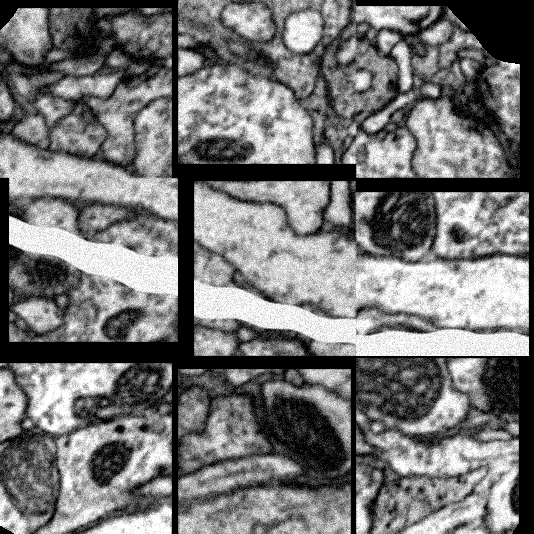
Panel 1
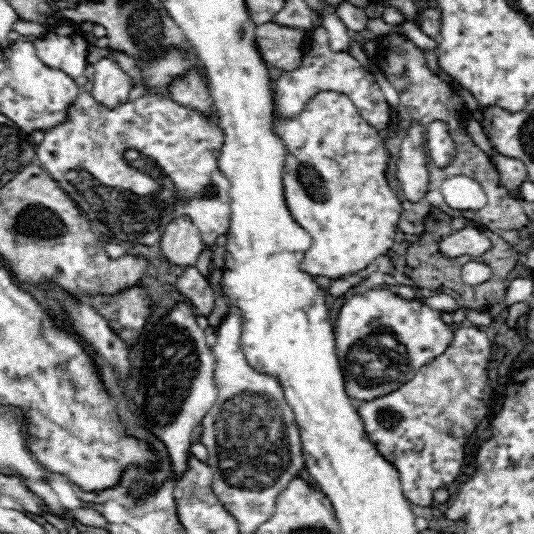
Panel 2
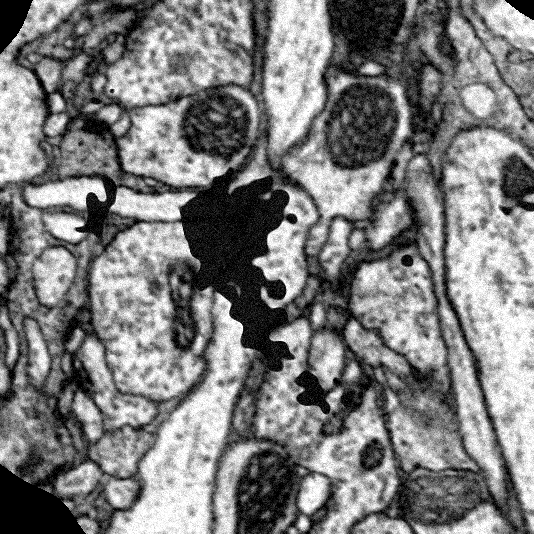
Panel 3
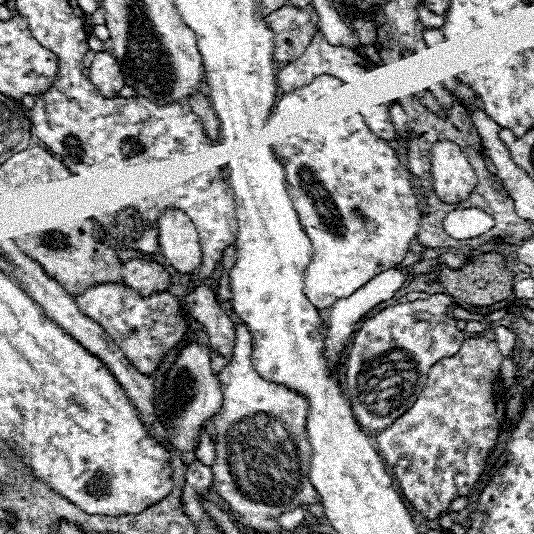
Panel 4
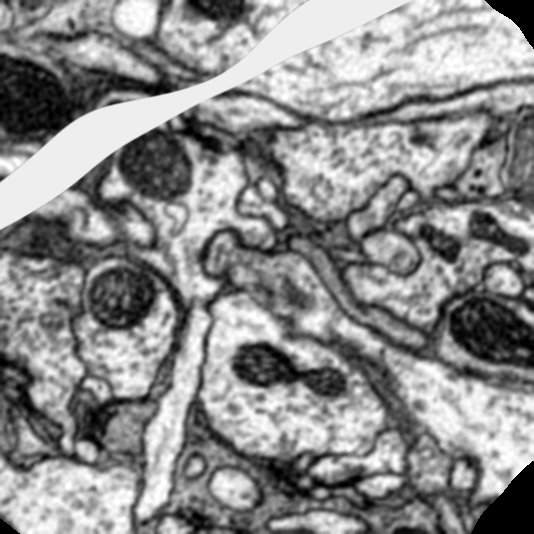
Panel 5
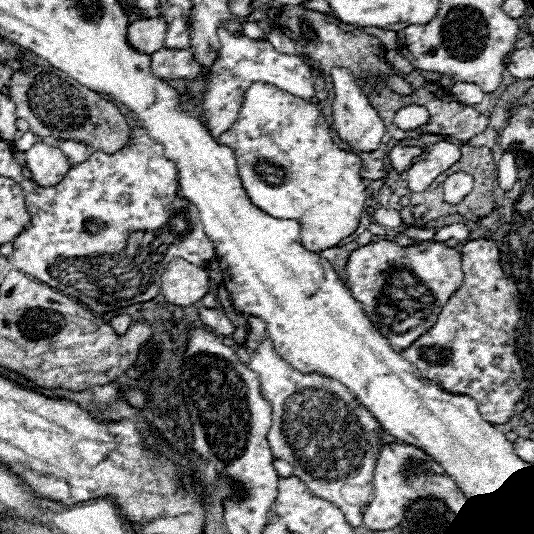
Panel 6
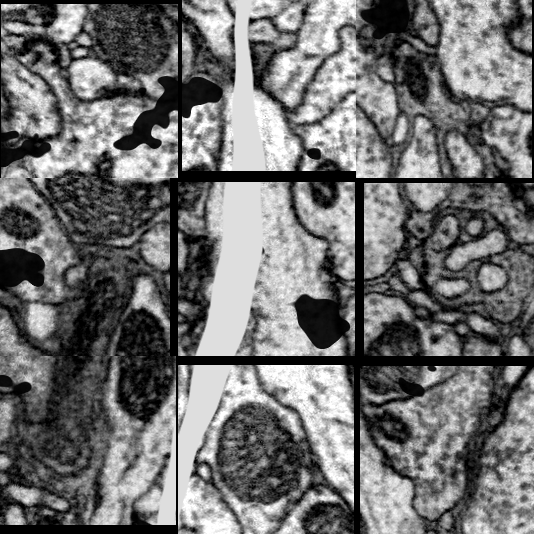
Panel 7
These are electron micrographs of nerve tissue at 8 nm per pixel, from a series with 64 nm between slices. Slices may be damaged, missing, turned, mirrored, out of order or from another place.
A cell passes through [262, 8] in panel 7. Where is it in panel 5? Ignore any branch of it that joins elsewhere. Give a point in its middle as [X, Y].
[462, 477]

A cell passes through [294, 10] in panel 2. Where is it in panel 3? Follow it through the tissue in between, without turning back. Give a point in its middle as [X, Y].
[85, 476]

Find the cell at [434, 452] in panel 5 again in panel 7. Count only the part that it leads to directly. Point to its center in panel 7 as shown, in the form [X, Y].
[261, 31]

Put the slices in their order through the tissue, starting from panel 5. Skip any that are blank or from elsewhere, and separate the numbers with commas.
5, 3, 4, 1, 2, 6, 7

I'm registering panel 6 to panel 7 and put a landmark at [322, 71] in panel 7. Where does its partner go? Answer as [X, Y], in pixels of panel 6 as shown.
[218, 79]

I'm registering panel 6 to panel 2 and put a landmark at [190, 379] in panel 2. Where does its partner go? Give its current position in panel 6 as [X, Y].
[244, 401]

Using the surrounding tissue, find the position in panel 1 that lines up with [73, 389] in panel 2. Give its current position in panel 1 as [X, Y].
[271, 525]

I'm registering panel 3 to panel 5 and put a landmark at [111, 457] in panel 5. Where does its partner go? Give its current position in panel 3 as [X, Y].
[56, 146]

